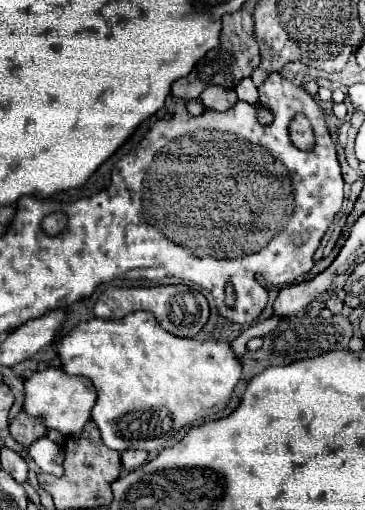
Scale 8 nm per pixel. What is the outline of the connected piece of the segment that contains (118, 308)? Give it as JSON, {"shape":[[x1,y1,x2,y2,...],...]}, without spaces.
{"shape":[[184,284,154,286,154,288,108,288,94,304,94,314,104,320,118,320,124,318,128,312,136,310,150,310,164,330,184,338,194,338,210,316,210,306,204,294]]}

